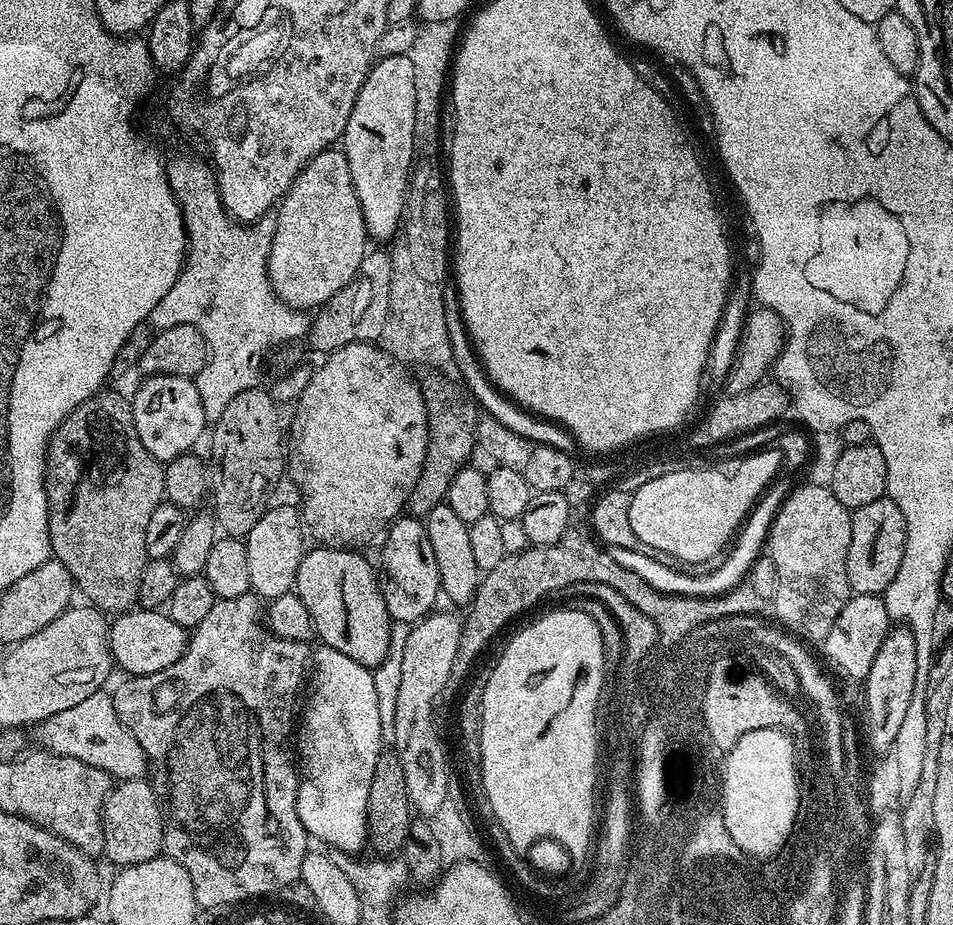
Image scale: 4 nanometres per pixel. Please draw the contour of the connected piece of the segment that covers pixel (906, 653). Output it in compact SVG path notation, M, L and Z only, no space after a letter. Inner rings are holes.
M905 628L889 631L864 681L864 687L866 687L864 738L871 750L876 752L875 754L886 754L892 749L892 744L912 699L915 675L916 644L911 632Z

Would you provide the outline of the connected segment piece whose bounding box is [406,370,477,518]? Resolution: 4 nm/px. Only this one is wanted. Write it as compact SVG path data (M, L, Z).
M431 370L421 371L418 383L428 414L428 449L422 462L422 474L418 474L418 482L414 482L414 490L410 494L406 508L411 515L424 518L430 510L434 510L434 506L447 501L454 474L458 474L458 470L471 461L477 425L471 420L470 412L464 404L456 400L451 389L439 379L439 375Z

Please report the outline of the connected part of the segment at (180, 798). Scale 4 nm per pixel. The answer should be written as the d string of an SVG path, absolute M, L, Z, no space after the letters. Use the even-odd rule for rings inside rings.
M252 592L242 594L238 598L226 598L225 600L217 598L214 606L210 606L210 614L206 614L206 618L202 618L202 622L191 633L188 648L182 654L182 658L178 658L178 662L174 662L174 666L170 670L170 676L180 683L180 705L169 716L148 716L148 703L151 702L152 695L156 692L156 683L158 683L155 676L128 676L112 692L114 710L118 714L118 718L130 730L130 734L134 734L134 738L138 738L138 746L142 746L142 750L148 755L150 783L160 798L166 824L170 829L171 843L167 845L166 856L177 860L189 871L193 878L193 884L202 886L200 882L206 882L204 886L210 886L212 896L216 900L222 901L225 906L236 904L239 900L248 900L251 896L264 896L267 892L276 892L279 888L288 888L292 883L297 883L300 880L302 858L306 858L306 854L310 850L310 844L308 844L308 842L310 843L310 835L304 829L302 819L298 816L296 809L298 786L300 785L298 764L293 756L294 748L288 745L288 739L292 736L292 719L295 716L297 719L298 716L296 695L300 692L300 683L303 680L305 683L306 673L310 668L310 648L308 644L299 644L278 638L266 627L265 620L261 597ZM232 856L234 856L234 860L236 860L236 856L238 856L238 860L242 856L244 864L238 864L238 868L234 868L232 872L212 872L214 862L224 864L224 860L232 860ZM248 856L260 856L260 860L254 862Z

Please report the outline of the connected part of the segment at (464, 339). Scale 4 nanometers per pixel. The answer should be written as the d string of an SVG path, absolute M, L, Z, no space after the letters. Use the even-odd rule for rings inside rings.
M450 291L446 299L445 309L446 315L448 315L448 327L452 334L452 345L456 349L456 357L459 357L461 372L464 372L464 377L468 380L469 387L472 388L473 392L476 392L477 399L481 400L481 403L484 403L485 407L488 408L490 418L502 422L502 426L506 426L506 430L514 430L514 434L531 440L533 445L545 444L546 446L554 446L554 450L562 450L567 456L575 457L578 452L578 445L567 428L561 428L559 424L520 407L519 404L509 400L503 392L499 392L492 385L490 378L484 373L484 368L480 365L480 360L476 356L472 339L468 336L468 331L462 318L459 296L456 295L455 291Z

